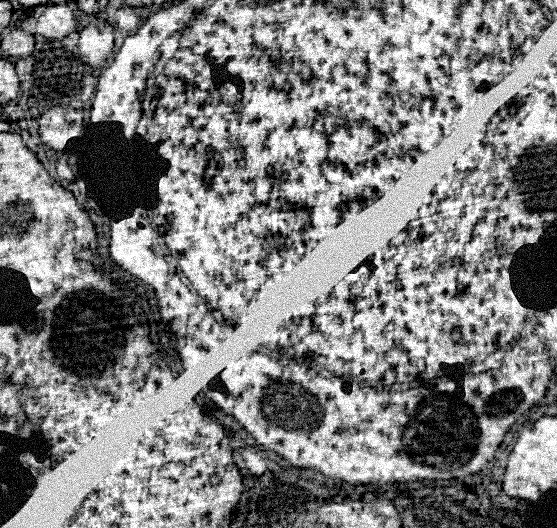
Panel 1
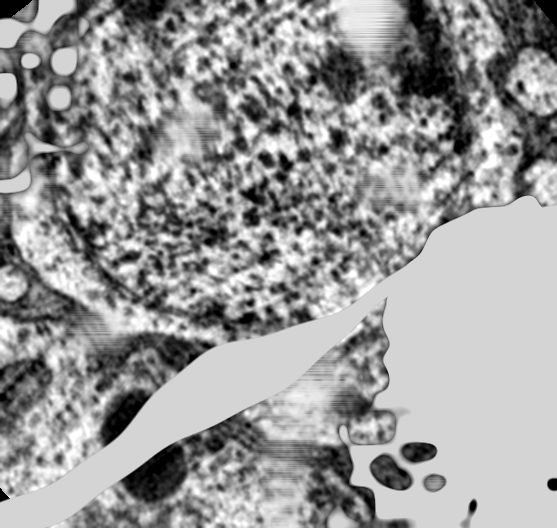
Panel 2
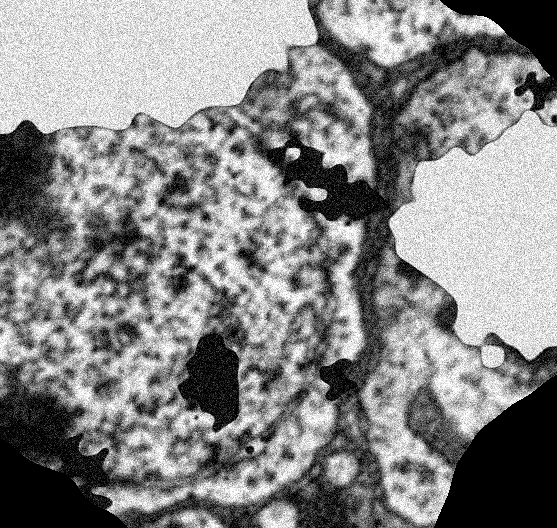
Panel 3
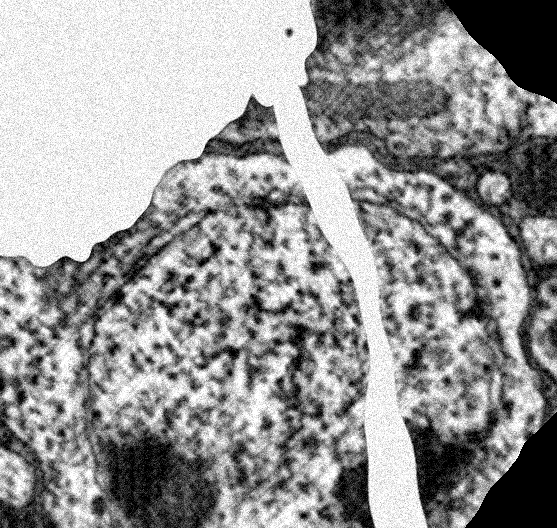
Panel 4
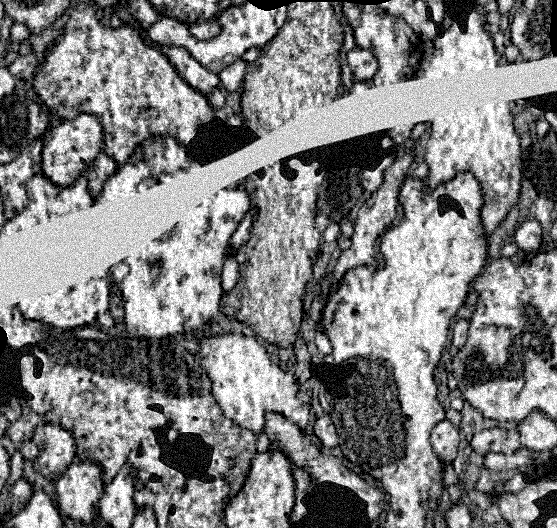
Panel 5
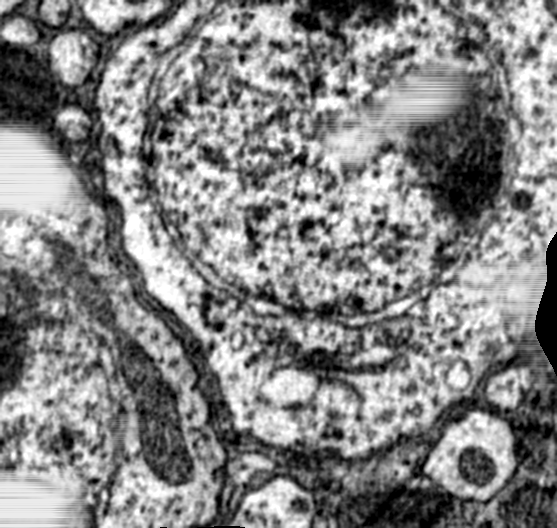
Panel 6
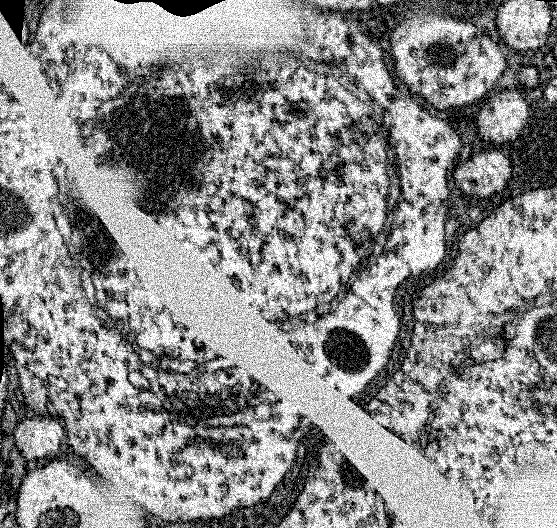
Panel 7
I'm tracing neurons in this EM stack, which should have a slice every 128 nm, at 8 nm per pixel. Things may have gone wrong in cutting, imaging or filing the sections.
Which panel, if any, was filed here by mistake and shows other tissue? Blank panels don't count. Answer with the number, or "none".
5

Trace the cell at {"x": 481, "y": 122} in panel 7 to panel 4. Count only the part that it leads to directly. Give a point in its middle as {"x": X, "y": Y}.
{"x": 536, "y": 231}

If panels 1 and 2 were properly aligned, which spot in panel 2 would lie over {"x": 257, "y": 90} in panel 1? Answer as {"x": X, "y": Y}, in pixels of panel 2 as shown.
{"x": 144, "y": 146}

